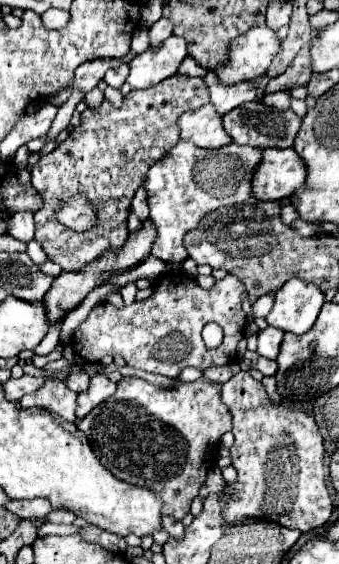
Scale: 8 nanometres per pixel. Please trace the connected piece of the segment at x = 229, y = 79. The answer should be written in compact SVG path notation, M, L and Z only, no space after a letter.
M253 27L245 35L235 37L229 45L229 63L221 69L213 69L221 85L237 85L241 81L253 81L261 77L273 57L277 55L281 41L273 29Z

